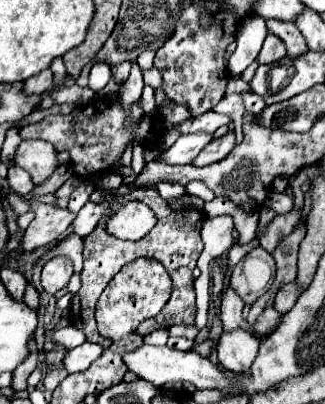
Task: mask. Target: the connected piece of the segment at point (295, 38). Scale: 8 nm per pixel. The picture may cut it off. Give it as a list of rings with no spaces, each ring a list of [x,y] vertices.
[[[267,21],[267,29],[275,35],[279,35],[279,39],[285,43],[287,47],[287,55],[289,57],[301,57],[309,51],[303,35],[299,33],[295,23],[283,23],[283,21]]]

